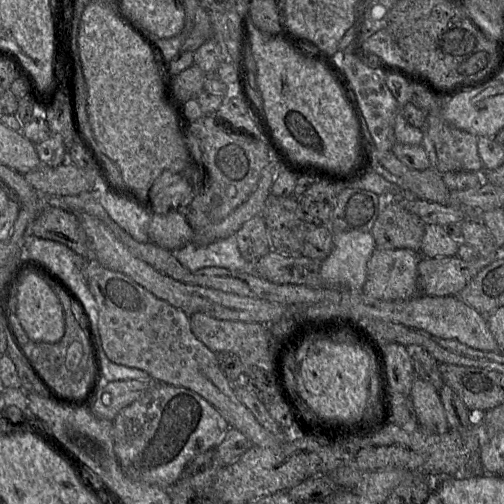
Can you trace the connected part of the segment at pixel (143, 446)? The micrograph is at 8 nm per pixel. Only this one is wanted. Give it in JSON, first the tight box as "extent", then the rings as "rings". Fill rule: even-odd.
{"extent":[112,380,230,490],"rings":[[[155,380],[139,399],[122,409],[112,421],[113,449],[125,476],[167,490],[179,480],[185,467],[196,456],[214,449],[230,428],[222,414],[199,394]]]}

